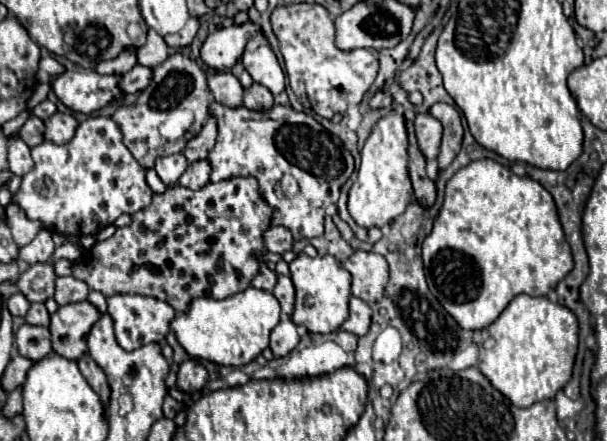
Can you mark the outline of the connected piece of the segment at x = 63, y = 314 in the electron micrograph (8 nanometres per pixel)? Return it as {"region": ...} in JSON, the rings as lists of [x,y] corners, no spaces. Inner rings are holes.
{"region":[[[87,300],[61,306],[49,322],[53,350],[63,358],[79,360],[87,350],[87,334],[99,318],[101,312]]]}

